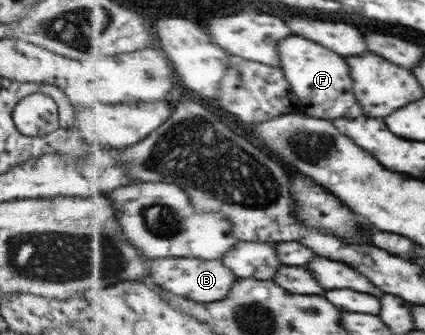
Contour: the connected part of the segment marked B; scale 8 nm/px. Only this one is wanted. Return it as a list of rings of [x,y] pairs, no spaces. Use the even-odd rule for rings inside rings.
[[[165,257],[150,260],[151,278],[155,278],[151,284],[161,288],[167,288],[172,295],[187,297],[188,299],[210,303],[223,300],[229,292],[233,292],[234,282],[241,279],[230,268],[227,268],[221,260],[203,260],[189,257]]]

